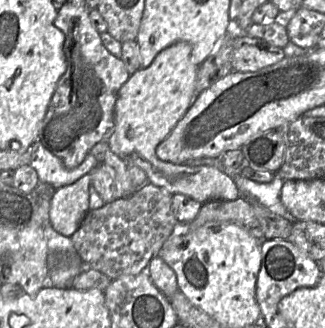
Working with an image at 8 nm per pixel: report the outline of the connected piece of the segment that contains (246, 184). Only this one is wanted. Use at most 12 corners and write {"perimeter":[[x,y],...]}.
{"perimeter":[[279,173],[269,183],[230,175],[240,196],[271,212],[298,221],[282,204],[285,180]]}

